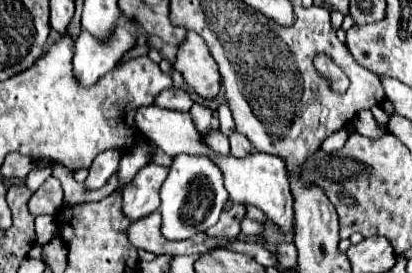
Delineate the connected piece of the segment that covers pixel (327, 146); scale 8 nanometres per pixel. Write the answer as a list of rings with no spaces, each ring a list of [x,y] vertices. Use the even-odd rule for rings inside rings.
[[[343,127],[343,129],[331,133],[331,135],[327,137],[327,141],[323,141],[321,147],[323,147],[325,151],[335,151],[335,149],[341,149],[341,147],[347,143],[347,139],[349,139],[349,131],[347,131],[347,127]]]

